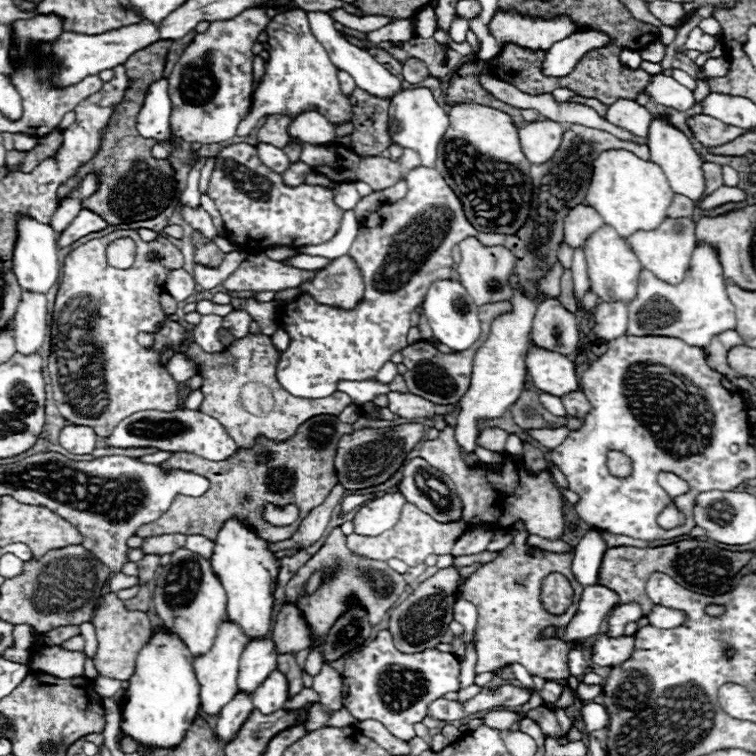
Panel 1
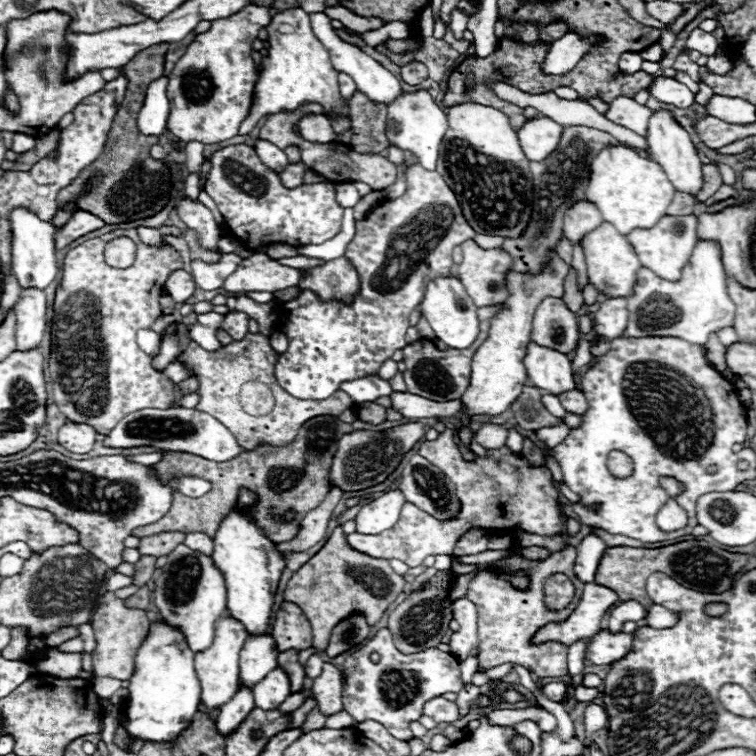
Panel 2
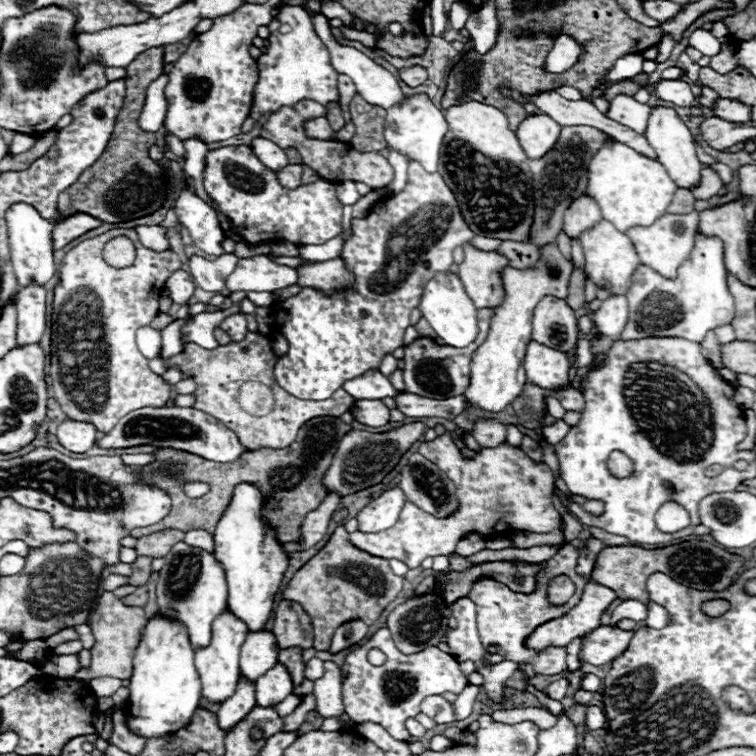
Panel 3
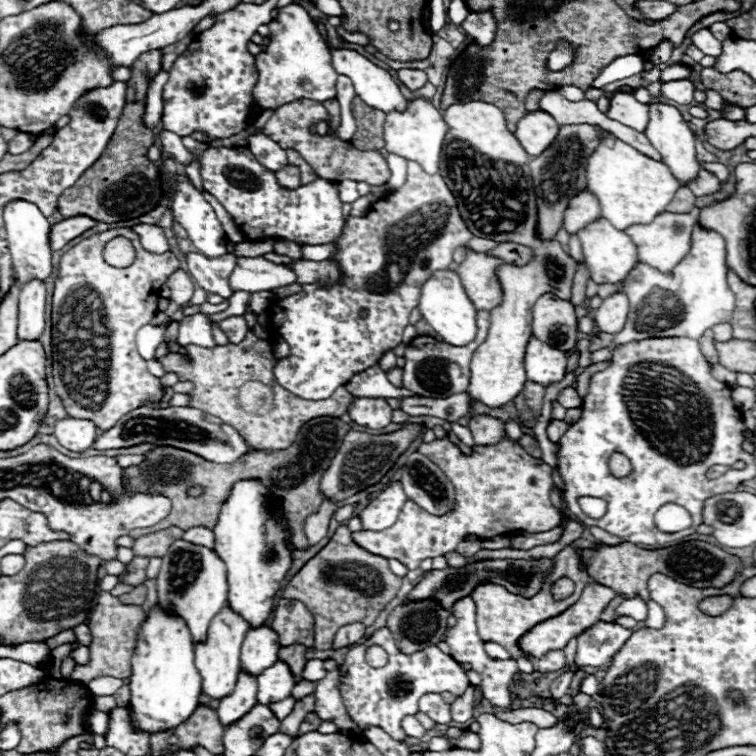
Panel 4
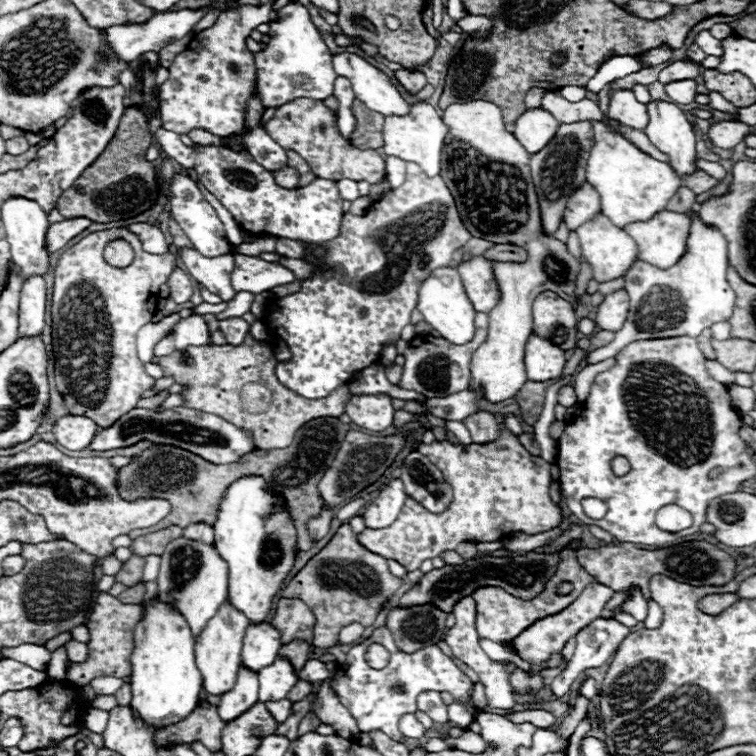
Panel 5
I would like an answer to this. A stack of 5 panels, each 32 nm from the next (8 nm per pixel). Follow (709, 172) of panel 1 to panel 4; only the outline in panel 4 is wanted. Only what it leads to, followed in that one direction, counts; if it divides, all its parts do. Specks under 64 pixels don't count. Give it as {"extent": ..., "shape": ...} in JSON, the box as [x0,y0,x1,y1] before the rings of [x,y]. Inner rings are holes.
{"extent":[688,170,720,196],"shape":[[[702,170],[702,174],[688,184],[688,188],[694,192],[694,196],[712,194],[712,192],[718,190],[718,186],[720,186],[720,180],[716,176],[712,176],[710,172],[706,172],[706,170]]]}

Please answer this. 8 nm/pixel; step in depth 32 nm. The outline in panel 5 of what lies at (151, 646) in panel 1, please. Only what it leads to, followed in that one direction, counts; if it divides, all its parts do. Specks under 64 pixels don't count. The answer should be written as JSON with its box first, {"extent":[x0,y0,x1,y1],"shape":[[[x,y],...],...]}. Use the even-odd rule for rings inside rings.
{"extent":[132,598,202,728],"shape":[[[154,598],[142,614],[142,620],[136,624],[134,630],[134,650],[132,650],[132,710],[140,716],[146,724],[156,728],[180,722],[190,714],[200,698],[202,688],[202,674],[196,666],[194,656],[196,636],[188,628],[186,618],[170,604],[164,604],[160,598]]]}

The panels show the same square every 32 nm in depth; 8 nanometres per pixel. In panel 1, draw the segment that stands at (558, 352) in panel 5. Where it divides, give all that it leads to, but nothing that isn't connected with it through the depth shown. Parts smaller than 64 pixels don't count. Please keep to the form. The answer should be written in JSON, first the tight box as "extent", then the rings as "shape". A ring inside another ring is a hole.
{"extent":[524,344,578,396],"shape":[[[532,344],[524,364],[532,378],[532,384],[542,392],[548,392],[552,396],[562,396],[578,390],[574,362],[568,356]]]}

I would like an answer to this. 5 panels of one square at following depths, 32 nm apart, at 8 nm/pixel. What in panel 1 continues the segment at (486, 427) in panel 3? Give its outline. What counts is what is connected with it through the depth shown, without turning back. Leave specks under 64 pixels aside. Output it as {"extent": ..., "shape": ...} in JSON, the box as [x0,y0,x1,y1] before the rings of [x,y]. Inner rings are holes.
{"extent":[478,428,508,452],"shape":[[[484,428],[484,430],[480,430],[478,444],[486,450],[502,452],[504,444],[506,444],[506,438],[508,438],[508,432],[504,432],[502,428]]]}

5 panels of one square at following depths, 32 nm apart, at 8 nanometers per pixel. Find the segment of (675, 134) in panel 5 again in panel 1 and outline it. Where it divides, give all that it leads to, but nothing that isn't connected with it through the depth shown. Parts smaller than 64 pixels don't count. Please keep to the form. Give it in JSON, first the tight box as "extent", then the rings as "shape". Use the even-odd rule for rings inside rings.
{"extent":[648,118,704,202],"shape":[[[652,118],[650,128],[648,128],[648,148],[652,154],[652,162],[658,162],[658,166],[662,166],[672,190],[676,194],[684,194],[688,198],[692,198],[694,202],[700,200],[700,194],[704,192],[704,174],[702,174],[702,158],[698,156],[698,152],[694,150],[690,138],[678,130],[676,126],[668,124],[662,118]]]}

